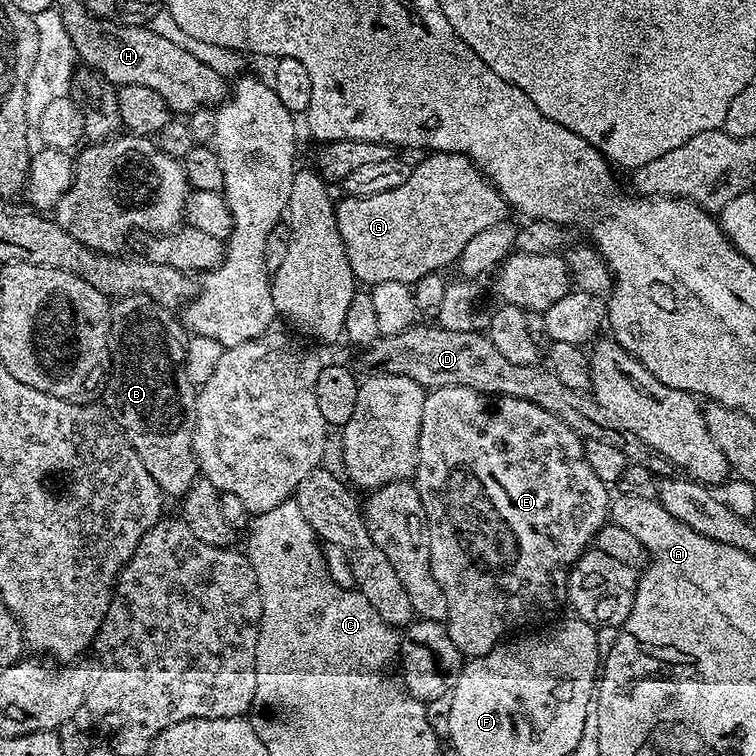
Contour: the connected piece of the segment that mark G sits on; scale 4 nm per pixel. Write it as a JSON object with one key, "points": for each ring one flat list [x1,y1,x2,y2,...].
{"points":[[434,152,425,155,423,158,425,160,417,168,415,165,409,171,406,182,402,182,402,186,387,188,378,194,370,194,369,196,345,195,343,197,344,200,337,199,335,201,338,234,342,238,344,249,348,255,350,270,354,273,361,285,371,286,373,284,381,284,382,282,402,282,403,284,414,286,424,276,431,276,444,270,440,268,446,267,447,264,455,265,459,261,462,250,466,250,466,242,470,242,470,238,474,238,474,234,478,234,482,230,486,230,489,226,494,226,499,220,505,219,506,205,504,199,498,194,496,187,476,169,476,165,473,164,470,158,466,158,462,154,454,154,453,152]]}

